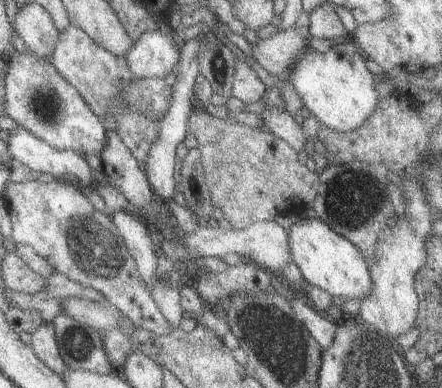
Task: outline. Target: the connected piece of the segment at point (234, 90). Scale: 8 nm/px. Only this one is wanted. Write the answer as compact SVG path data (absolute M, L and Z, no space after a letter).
M237 61L235 71L233 71L233 83L229 87L229 95L239 105L245 105L245 103L253 103L261 99L265 95L265 87L245 63Z

